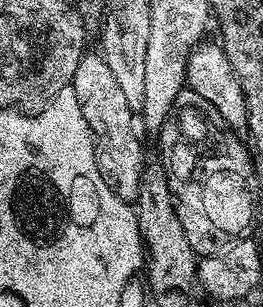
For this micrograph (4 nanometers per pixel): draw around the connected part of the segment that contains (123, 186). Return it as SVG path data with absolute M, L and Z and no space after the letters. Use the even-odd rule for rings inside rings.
M87 52L82 55L80 64L76 64L76 76L72 83L76 92L76 100L80 100L80 112L84 112L84 120L88 120L88 128L94 134L94 155L96 164L104 176L104 180L125 202L133 203L138 196L138 189L141 186L142 171L147 165L146 150L142 147L142 138L138 135L136 124L136 111L128 104L124 97L124 91L120 84L116 84L112 76L112 68L102 59L101 53Z

